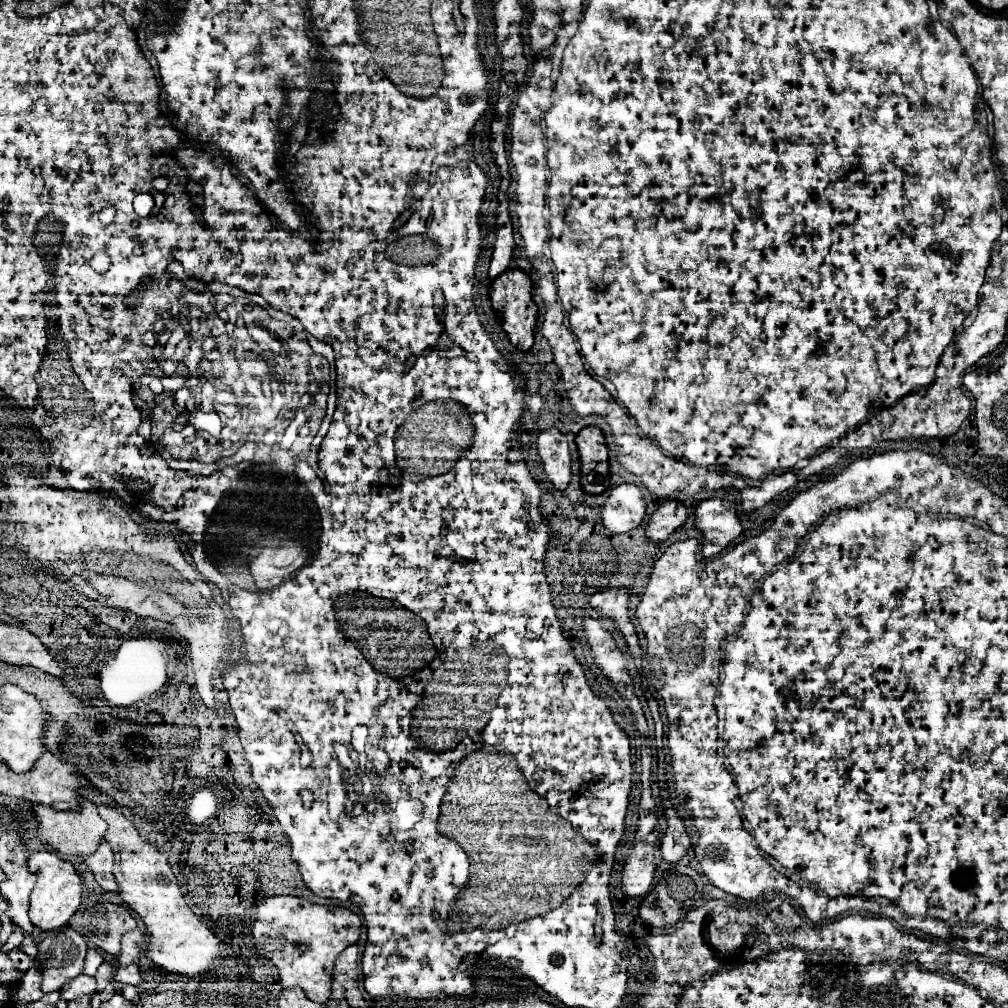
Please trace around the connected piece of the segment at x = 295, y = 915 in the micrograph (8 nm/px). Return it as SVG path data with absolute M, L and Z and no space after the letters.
M272 896L272 898L262 898L258 902L258 912L256 912L256 920L252 926L252 936L258 948L258 954L272 960L278 970L280 970L280 982L284 988L296 988L300 986L306 996L314 1002L326 1004L332 992L332 968L334 962L338 958L338 954L348 948L350 944L356 944L360 940L360 932L362 932L362 922L360 916L354 914L348 908L342 906L320 906L320 904L312 904L304 898L296 898L296 896Z

